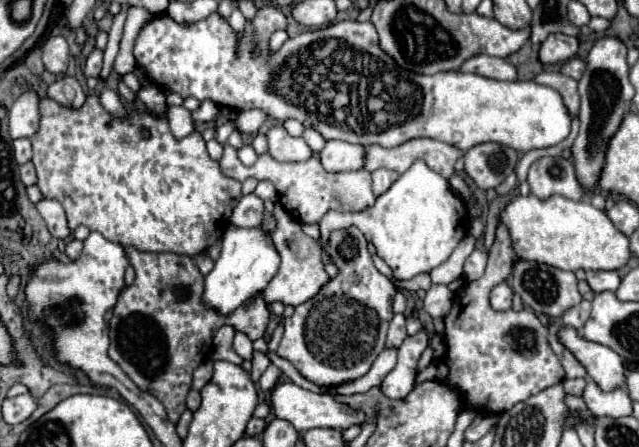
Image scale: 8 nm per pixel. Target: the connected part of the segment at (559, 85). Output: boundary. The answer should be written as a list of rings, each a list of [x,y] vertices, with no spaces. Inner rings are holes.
[[[542,72],[536,76],[536,82],[538,84],[544,84],[544,86],[552,86],[554,90],[558,90],[564,98],[564,104],[570,112],[570,116],[576,116],[578,114],[578,106],[580,106],[580,98],[578,98],[578,82],[570,76],[564,76],[560,72]]]

